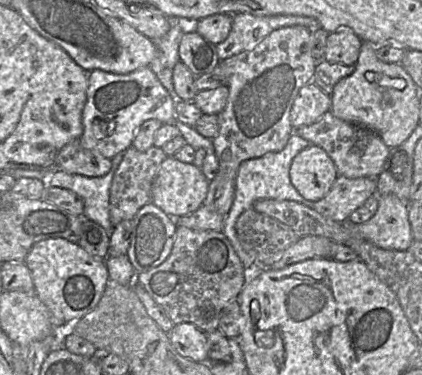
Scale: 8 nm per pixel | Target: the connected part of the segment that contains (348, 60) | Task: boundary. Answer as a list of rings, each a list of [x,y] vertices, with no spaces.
[[[339,28],[329,33],[323,59],[329,63],[355,66],[362,42],[351,28]]]

